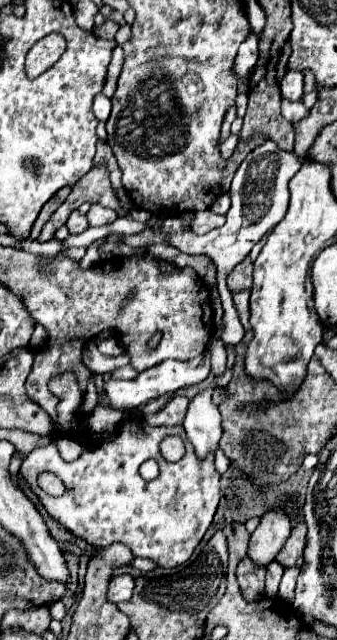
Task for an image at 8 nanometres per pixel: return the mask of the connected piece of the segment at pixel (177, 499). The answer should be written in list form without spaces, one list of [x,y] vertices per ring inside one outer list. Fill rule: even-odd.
[[[140,415],[124,417],[112,441],[86,445],[82,455],[72,463],[62,461],[56,443],[50,441],[24,459],[20,475],[32,493],[38,495],[42,507],[74,537],[102,549],[112,543],[122,543],[130,547],[134,557],[156,559],[160,567],[168,569],[190,559],[220,503],[220,473],[214,467],[214,453],[198,459],[182,425],[152,427]],[[168,435],[184,439],[186,455],[176,461],[182,465],[168,463],[160,455],[158,445]],[[146,459],[156,459],[160,465],[160,475],[154,481],[144,481],[138,473],[138,467]],[[44,471],[52,471],[64,481],[66,493],[62,497],[52,497],[38,487],[38,475]]]

